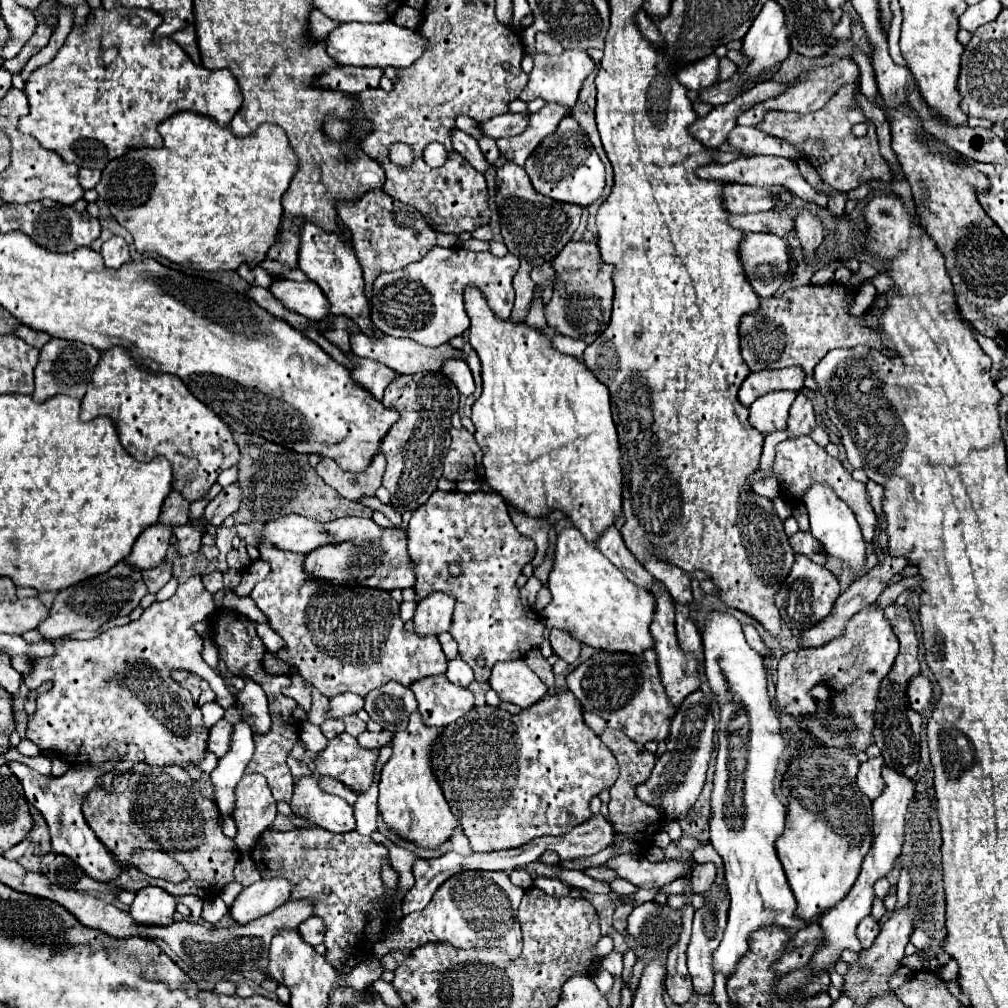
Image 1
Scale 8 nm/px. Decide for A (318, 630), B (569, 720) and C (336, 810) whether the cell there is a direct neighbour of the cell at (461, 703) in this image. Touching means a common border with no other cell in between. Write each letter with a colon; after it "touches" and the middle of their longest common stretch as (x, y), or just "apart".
A: touches (425, 677)
B: touches (459, 717)
C: apart

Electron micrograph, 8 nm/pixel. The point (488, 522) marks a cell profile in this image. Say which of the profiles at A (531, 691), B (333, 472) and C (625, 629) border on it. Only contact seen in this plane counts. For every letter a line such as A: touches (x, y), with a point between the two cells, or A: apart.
A: touches (501, 661)
B: apart
C: touches (542, 619)

